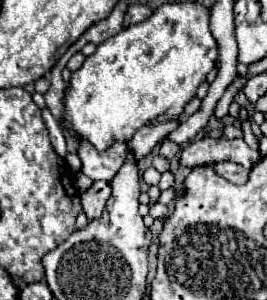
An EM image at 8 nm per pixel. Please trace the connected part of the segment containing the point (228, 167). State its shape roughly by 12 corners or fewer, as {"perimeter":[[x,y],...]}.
{"perimeter":[[217,162],[215,170],[233,184],[247,182],[247,170],[233,162]]}

